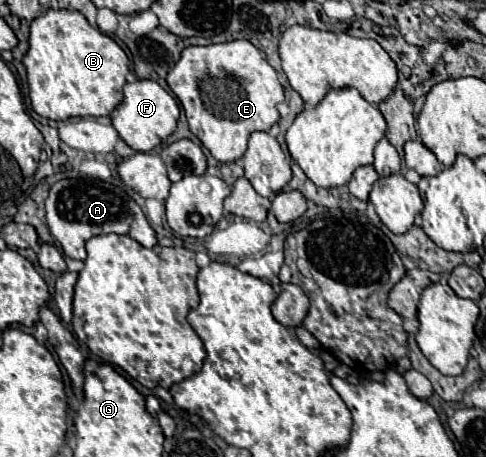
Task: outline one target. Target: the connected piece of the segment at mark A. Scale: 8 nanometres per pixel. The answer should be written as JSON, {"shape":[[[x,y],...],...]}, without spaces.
{"shape":[[[62,178],[50,188],[50,196],[46,198],[46,224],[52,236],[62,244],[62,250],[68,258],[84,260],[86,250],[84,244],[92,236],[100,234],[126,234],[138,240],[144,248],[152,248],[158,244],[156,232],[144,216],[142,208],[118,186],[112,186],[102,180],[92,178]]]}

